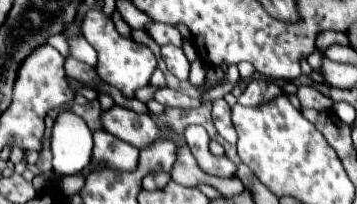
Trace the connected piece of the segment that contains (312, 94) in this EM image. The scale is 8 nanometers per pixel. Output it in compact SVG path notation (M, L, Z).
M300 85L298 87L298 101L304 107L312 107L312 109L330 109L334 105L334 101L326 95L322 95L320 91L316 91L310 85Z

